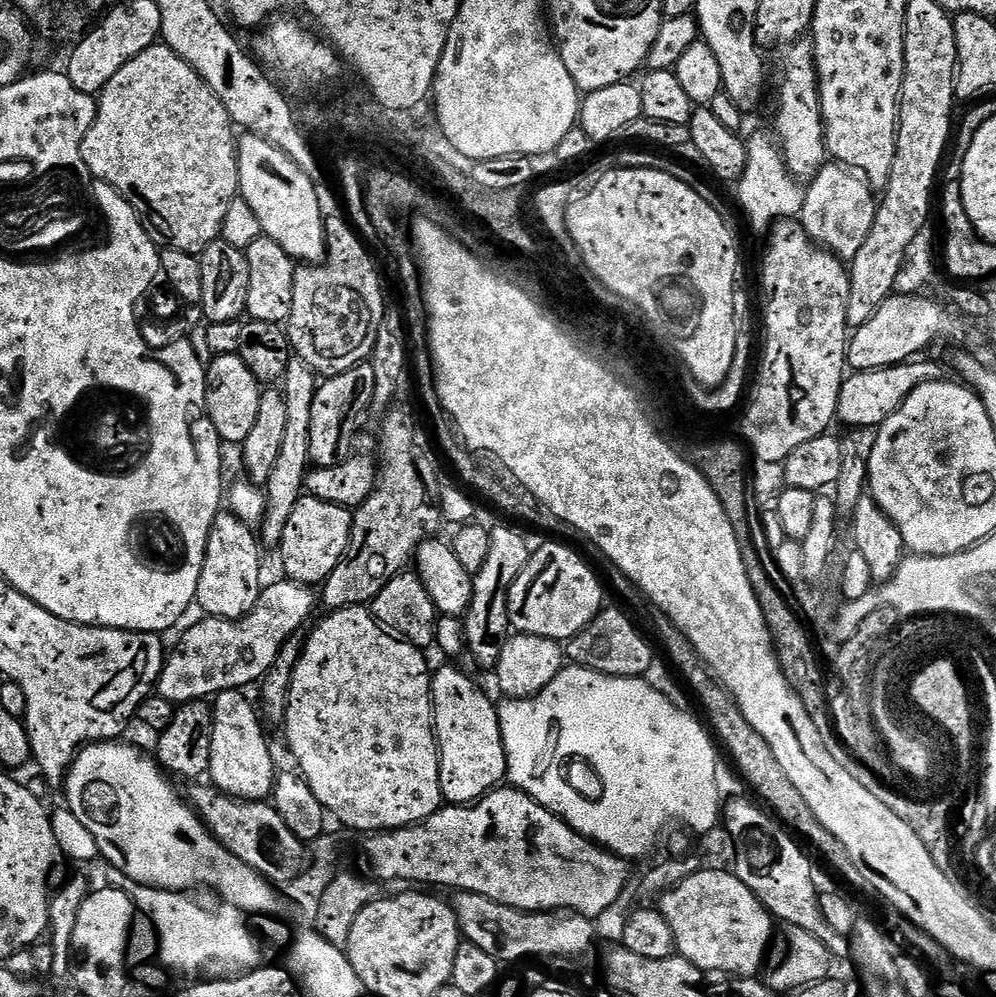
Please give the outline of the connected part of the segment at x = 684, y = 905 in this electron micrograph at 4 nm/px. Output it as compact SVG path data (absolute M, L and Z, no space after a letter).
M705 870L694 874L659 897L658 912L672 931L675 951L705 974L712 972L737 972L740 978L748 978L756 971L764 958L764 950L772 938L773 917L760 904L756 896L742 884L731 871Z

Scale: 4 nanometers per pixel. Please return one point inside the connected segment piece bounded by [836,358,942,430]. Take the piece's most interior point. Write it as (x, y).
(867, 398)

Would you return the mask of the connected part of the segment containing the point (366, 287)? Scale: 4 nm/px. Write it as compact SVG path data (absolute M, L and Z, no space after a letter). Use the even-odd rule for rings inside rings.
M328 214L324 217L324 238L326 259L297 267L294 300L286 321L293 353L320 378L337 376L365 363L378 338L378 328L386 320L376 264L355 230L342 217Z

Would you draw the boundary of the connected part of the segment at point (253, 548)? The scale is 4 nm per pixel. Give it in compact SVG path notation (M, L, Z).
M221 510L210 526L210 538L206 542L206 554L202 562L202 574L198 578L195 607L201 608L205 617L223 620L241 620L256 603L262 591L260 584L261 541L253 525L242 522L230 510Z

